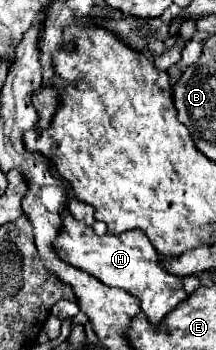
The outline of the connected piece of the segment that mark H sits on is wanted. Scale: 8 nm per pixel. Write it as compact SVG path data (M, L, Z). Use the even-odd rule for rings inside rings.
M64 211L62 229L52 247L64 263L90 273L108 287L124 289L132 297L136 297L142 305L142 311L148 315L150 321L154 321L154 325L158 325L172 309L176 309L178 303L188 297L182 289L182 279L162 269L156 249L152 247L146 233L142 233L140 229L130 229L120 235L96 235L92 227L76 221L68 211Z

